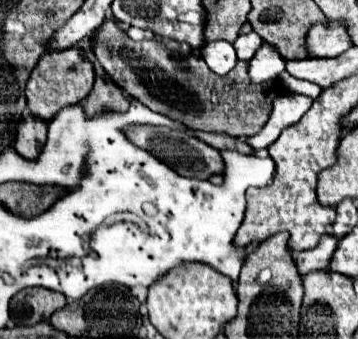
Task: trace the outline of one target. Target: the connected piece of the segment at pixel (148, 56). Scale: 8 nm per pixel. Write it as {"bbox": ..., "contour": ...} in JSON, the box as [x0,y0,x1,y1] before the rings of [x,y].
{"bbox":[91,18,283,138],"contour":[[[105,18],[91,36],[91,42],[99,64],[129,96],[193,130],[227,132],[235,138],[255,136],[271,114],[273,98],[283,94],[283,88],[277,88],[277,82],[253,84],[247,76],[245,62],[239,62],[227,76],[211,72],[201,56],[191,56],[189,64],[181,68],[161,44],[153,40],[133,42],[127,32],[119,28],[115,18]]]}

